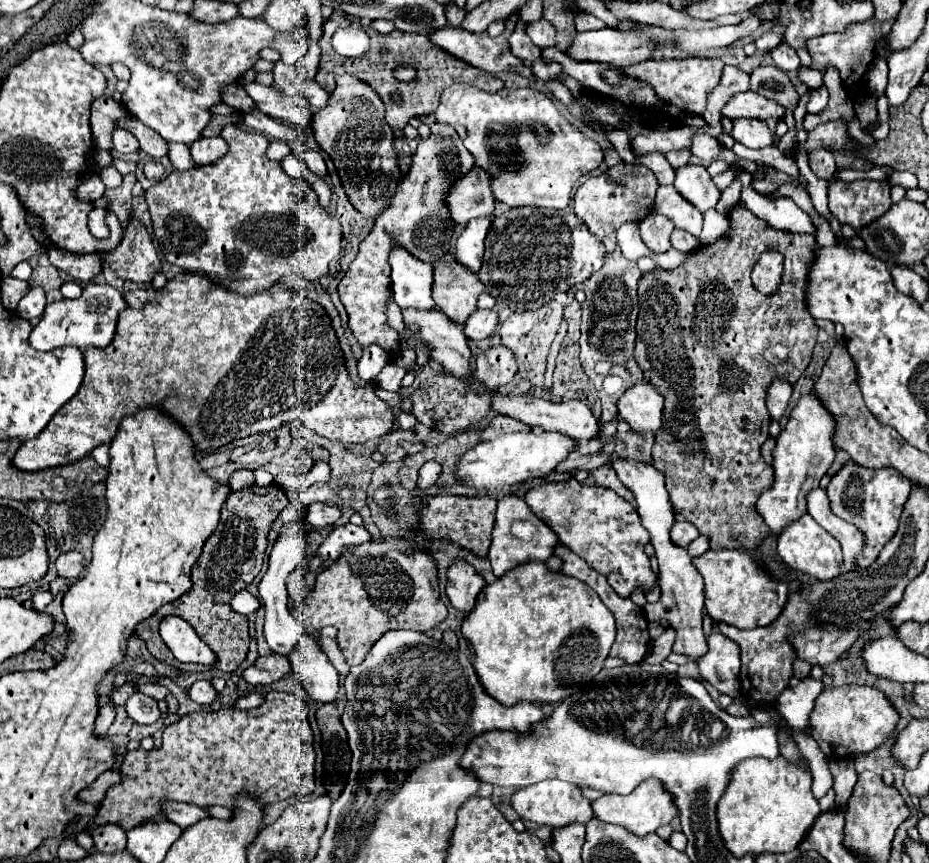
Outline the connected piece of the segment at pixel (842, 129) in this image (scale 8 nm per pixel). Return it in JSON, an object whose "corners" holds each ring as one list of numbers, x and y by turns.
{"corners":[[837,120,837,122,819,124,815,130,811,130,803,150,811,152,815,148,829,150,829,148,843,148,843,146,847,146,847,126,843,120]]}

